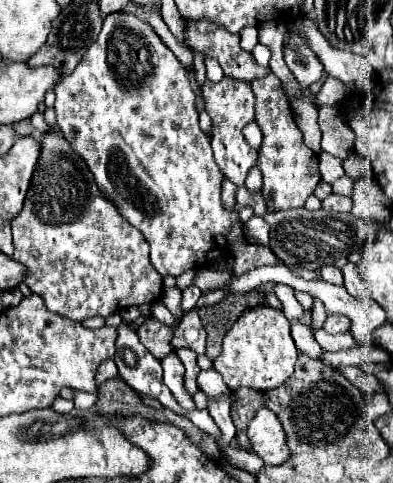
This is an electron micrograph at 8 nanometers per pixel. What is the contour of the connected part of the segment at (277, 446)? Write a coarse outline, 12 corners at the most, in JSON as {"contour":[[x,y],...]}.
{"contour":[[267,407],[249,423],[253,451],[265,465],[289,459],[287,435]]}

